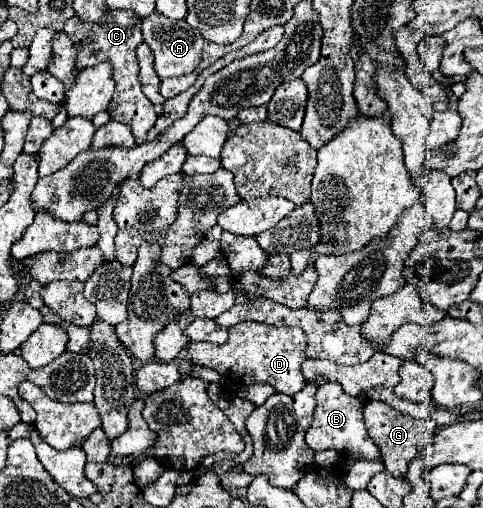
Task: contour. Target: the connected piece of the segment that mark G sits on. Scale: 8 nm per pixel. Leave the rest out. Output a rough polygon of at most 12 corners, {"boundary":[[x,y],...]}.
{"boundary":[[368,401],[364,423],[384,467],[404,477],[436,433],[436,421],[414,419]]}

